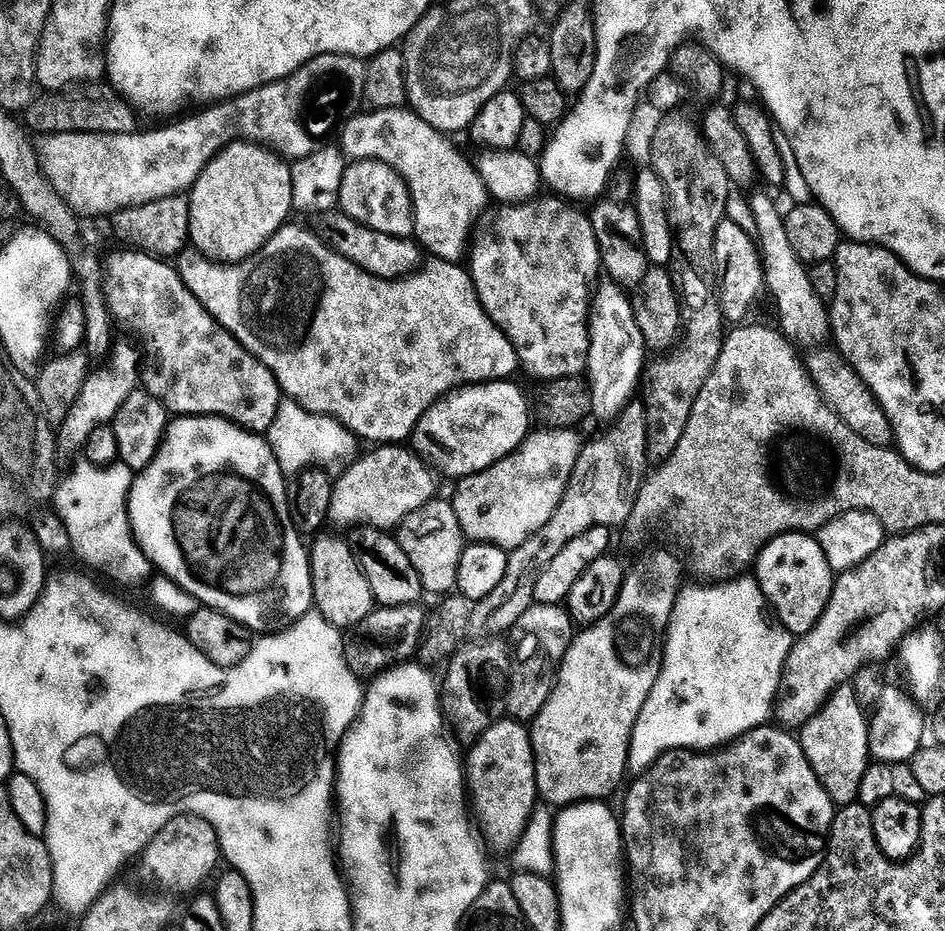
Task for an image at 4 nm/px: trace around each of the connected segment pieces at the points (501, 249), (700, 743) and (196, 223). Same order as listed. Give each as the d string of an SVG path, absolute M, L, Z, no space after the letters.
M560 198L553 199L541 199L539 202L505 207L503 209L504 213L496 220L496 240L490 241L488 246L480 244L476 248L475 245L470 252L470 260L472 256L472 268L470 267L472 285L476 287L476 297L480 300L480 305L484 307L484 313L496 323L497 328L503 332L506 339L512 344L519 367L521 369L525 368L530 375L537 376L536 380L540 382L579 377L585 371L585 355L589 346L587 323L590 316L587 309L584 310L583 306L580 305L580 293L587 295L590 290L590 284L588 286L588 274L590 272L585 260L588 260L588 252L592 252L592 237L595 236L593 225L584 212L582 214L578 209L571 208L573 206L571 203Z
M737 578L727 582L713 583L711 586L698 586L702 588L687 587L676 599L676 604L671 610L671 620L668 624L666 633L666 643L662 648L662 663L660 664L660 675L656 677L652 692L648 700L644 703L636 724L632 728L632 743L628 754L628 763L633 773L639 774L646 772L655 760L666 750L677 748L687 748L689 750L715 750L731 741L737 740L754 728L767 725L770 720L770 711L774 706L774 684L779 681L784 674L784 663L788 661L788 654L792 650L794 643L793 637L785 632L783 628L777 626L770 619L766 611L766 601L764 592L760 585L752 578Z
M237 142L229 144L219 152L217 156L212 159L206 166L206 170L202 170L202 174L198 178L198 182L190 189L190 199L188 205L190 206L190 244L194 249L197 248L199 255L209 262L218 264L241 264L246 258L250 258L258 250L262 250L262 246L268 241L272 235L285 227L288 216L288 211L293 211L294 205L292 202L292 174L291 171L286 170L285 165L271 151L261 148L259 145L250 144L247 142Z

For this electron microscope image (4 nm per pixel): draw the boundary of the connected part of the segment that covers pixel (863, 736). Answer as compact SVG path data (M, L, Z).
M847 687L838 688L832 697L818 709L804 727L798 739L804 756L810 762L820 784L828 791L833 804L855 804L860 799L862 778L870 763L868 751L869 717L860 709L860 700Z

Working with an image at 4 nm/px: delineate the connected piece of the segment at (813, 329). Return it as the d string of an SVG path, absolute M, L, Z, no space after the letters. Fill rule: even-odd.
M784 252L781 256L762 256L766 273L766 288L776 299L776 312L780 315L779 331L783 332L797 349L820 348L829 343L832 322L829 309L820 301L818 293L812 289L812 280L804 273L805 265L795 253Z

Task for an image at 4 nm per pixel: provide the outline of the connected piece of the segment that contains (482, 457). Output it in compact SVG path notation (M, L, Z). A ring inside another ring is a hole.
M507 380L464 385L440 397L420 416L410 437L411 447L420 450L418 448L426 447L428 441L434 442L427 446L425 457L435 471L440 470L453 480L480 473L504 460L515 447L514 431L519 431L530 413L521 390L512 383ZM474 388L484 390L484 394L470 394ZM459 432L466 436L457 436Z

